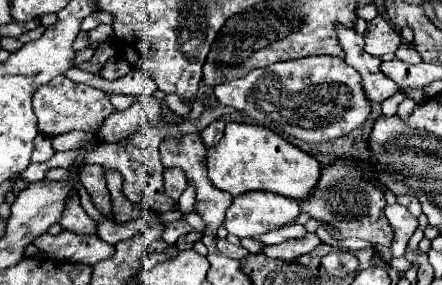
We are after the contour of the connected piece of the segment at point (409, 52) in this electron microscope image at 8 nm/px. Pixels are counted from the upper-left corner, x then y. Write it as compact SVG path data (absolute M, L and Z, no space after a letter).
M402 44L398 50L396 50L396 58L408 62L408 64L420 64L422 62L422 56L420 52L412 46L412 44Z

